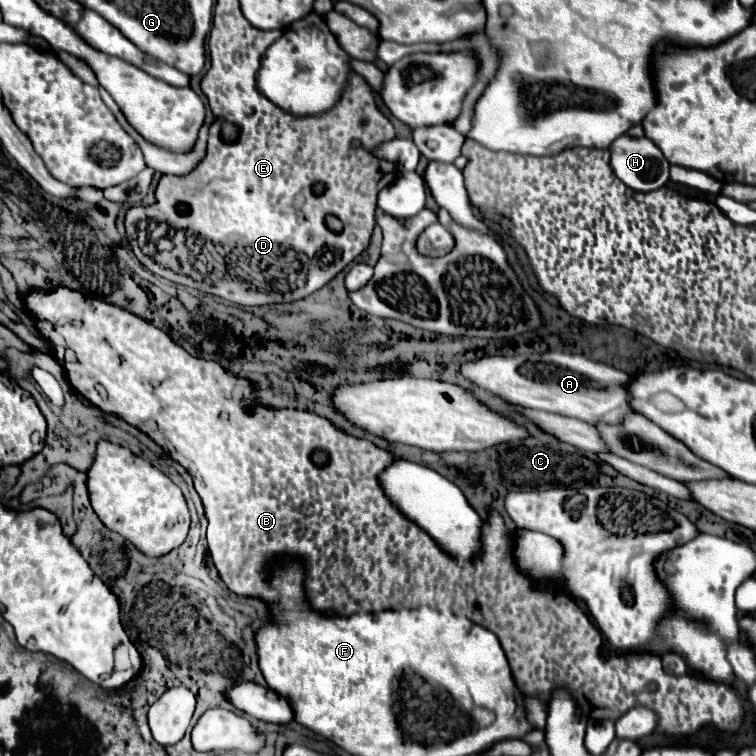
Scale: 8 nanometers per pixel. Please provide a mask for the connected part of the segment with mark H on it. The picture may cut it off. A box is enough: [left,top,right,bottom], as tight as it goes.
[608,135,670,191]

